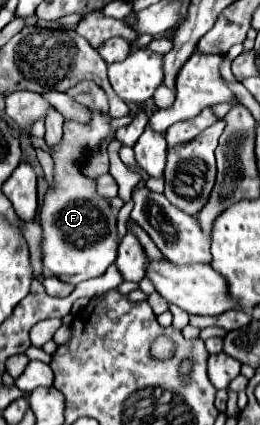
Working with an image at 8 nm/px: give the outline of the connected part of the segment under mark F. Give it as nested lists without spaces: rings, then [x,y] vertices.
[[[91,111],[89,125],[65,121],[63,129],[63,141],[53,149],[55,185],[47,191],[41,209],[43,277],[57,277],[63,283],[77,285],[91,277],[103,275],[117,257],[117,221],[111,213],[107,199],[95,193],[93,179],[81,173],[81,165],[87,161],[89,147],[97,145],[103,137],[109,135],[109,115]]]

